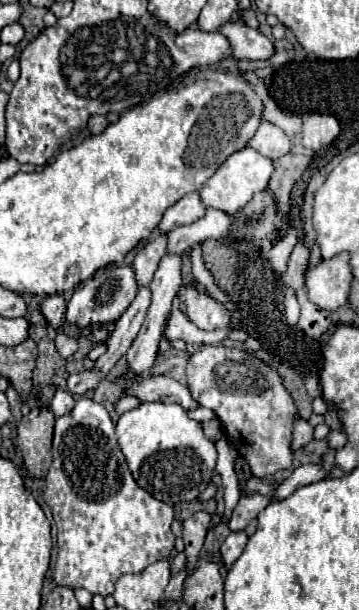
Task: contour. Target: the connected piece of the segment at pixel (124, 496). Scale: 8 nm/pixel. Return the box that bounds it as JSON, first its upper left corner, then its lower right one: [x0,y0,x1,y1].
[43,398,175,594]

